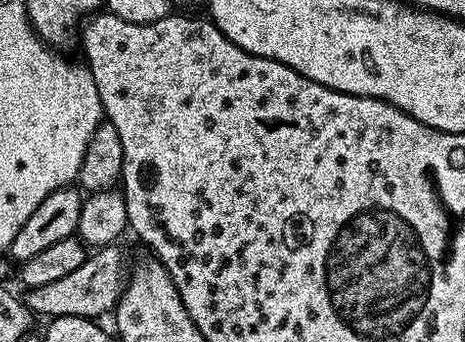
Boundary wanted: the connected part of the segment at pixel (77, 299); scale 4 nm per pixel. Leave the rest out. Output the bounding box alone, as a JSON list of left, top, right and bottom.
[23,245,126,320]

